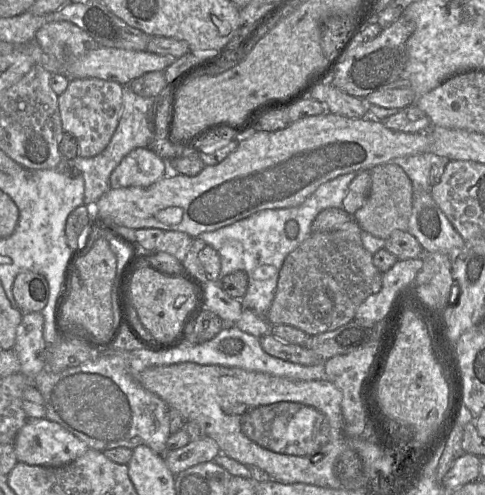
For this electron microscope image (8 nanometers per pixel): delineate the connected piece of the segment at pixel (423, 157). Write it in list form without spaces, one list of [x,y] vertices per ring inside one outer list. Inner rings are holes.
[[[430,151],[399,157],[392,160],[392,163],[399,165],[407,174],[412,182],[415,191],[424,192],[430,191],[432,188],[429,185],[429,172],[434,164],[442,162],[443,157],[440,157]]]

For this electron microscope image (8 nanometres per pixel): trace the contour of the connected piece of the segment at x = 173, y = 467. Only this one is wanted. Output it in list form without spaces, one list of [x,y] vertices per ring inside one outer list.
[[[205,436],[201,440],[190,441],[186,446],[167,451],[164,461],[175,476],[180,472],[204,462],[211,462],[220,453],[220,448],[215,440]]]

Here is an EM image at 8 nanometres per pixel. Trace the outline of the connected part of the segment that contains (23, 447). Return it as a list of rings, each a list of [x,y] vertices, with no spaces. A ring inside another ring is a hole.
[[[46,417],[28,419],[15,439],[17,461],[43,467],[64,466],[88,449],[83,441]]]

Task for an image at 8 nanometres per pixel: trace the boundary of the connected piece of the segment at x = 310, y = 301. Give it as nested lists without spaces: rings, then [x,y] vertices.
[[[353,218],[353,220],[342,225],[335,231],[323,231],[323,232],[311,233],[311,235],[306,240],[304,240],[295,250],[290,252],[286,256],[280,269],[276,293],[272,301],[272,304],[266,313],[265,319],[272,325],[284,324],[293,326],[295,328],[304,331],[310,336],[314,336],[328,331],[333,331],[354,320],[358,307],[369,296],[371,296],[372,294],[376,294],[381,290],[382,276],[383,276],[383,273],[373,263],[373,254],[367,251],[363,245],[361,239],[361,231],[362,229]]]

